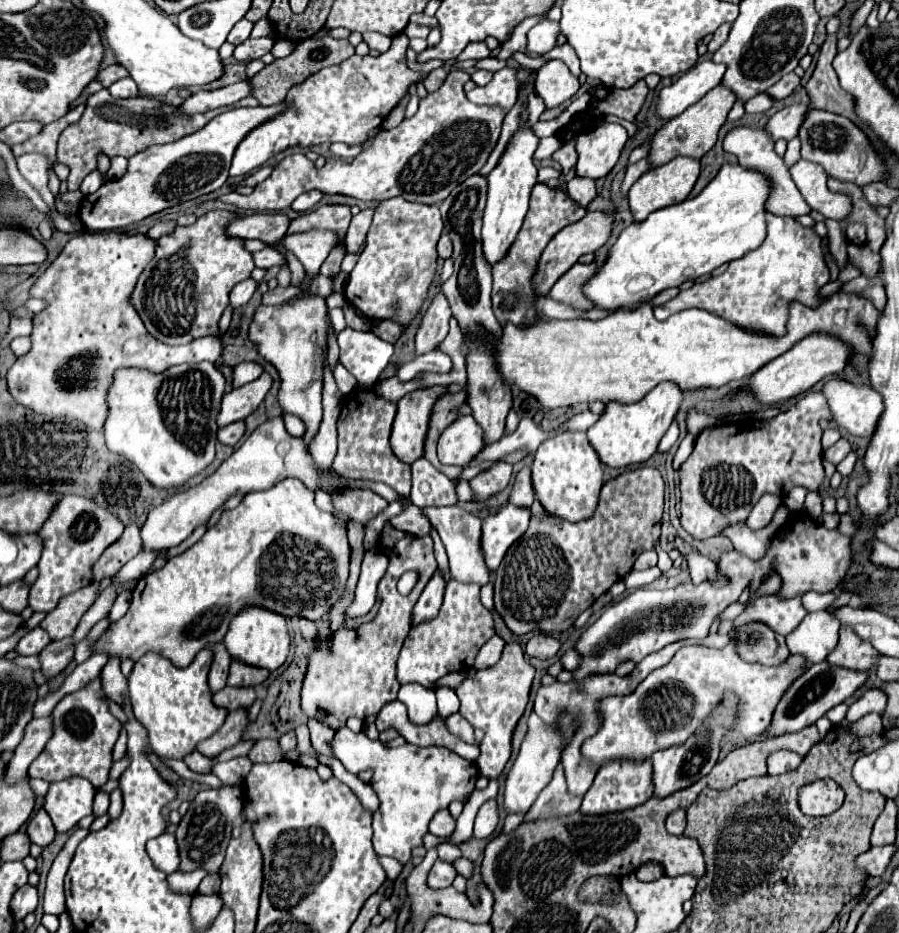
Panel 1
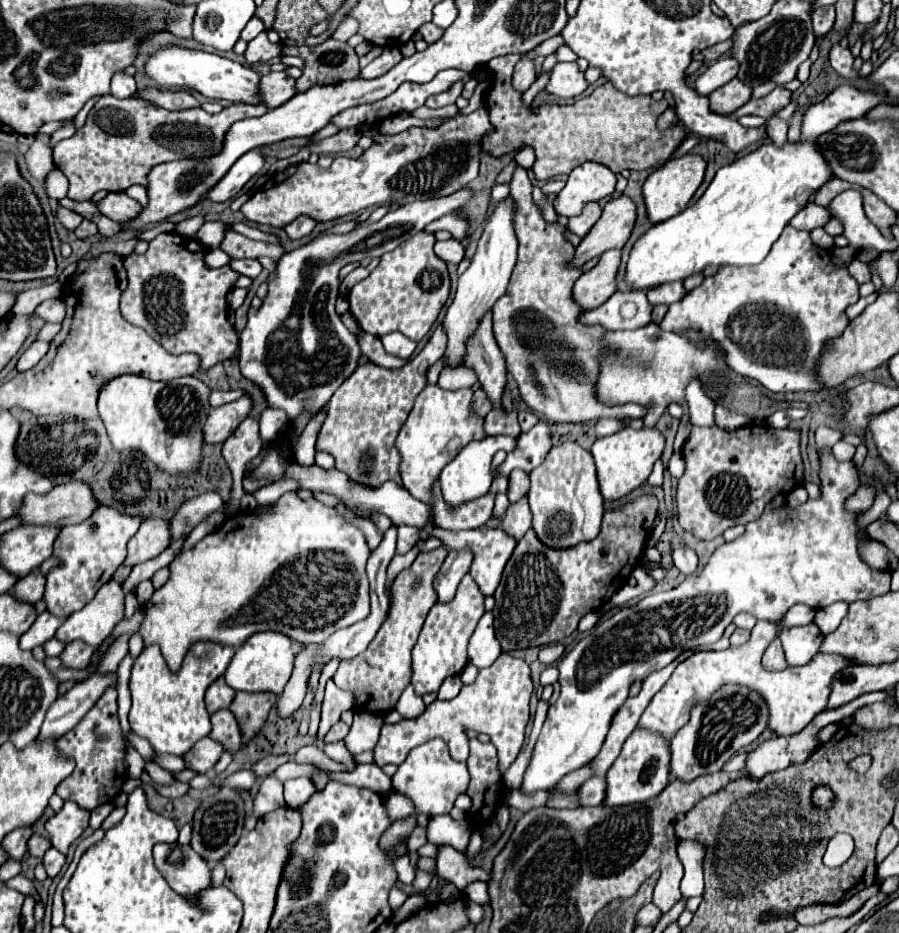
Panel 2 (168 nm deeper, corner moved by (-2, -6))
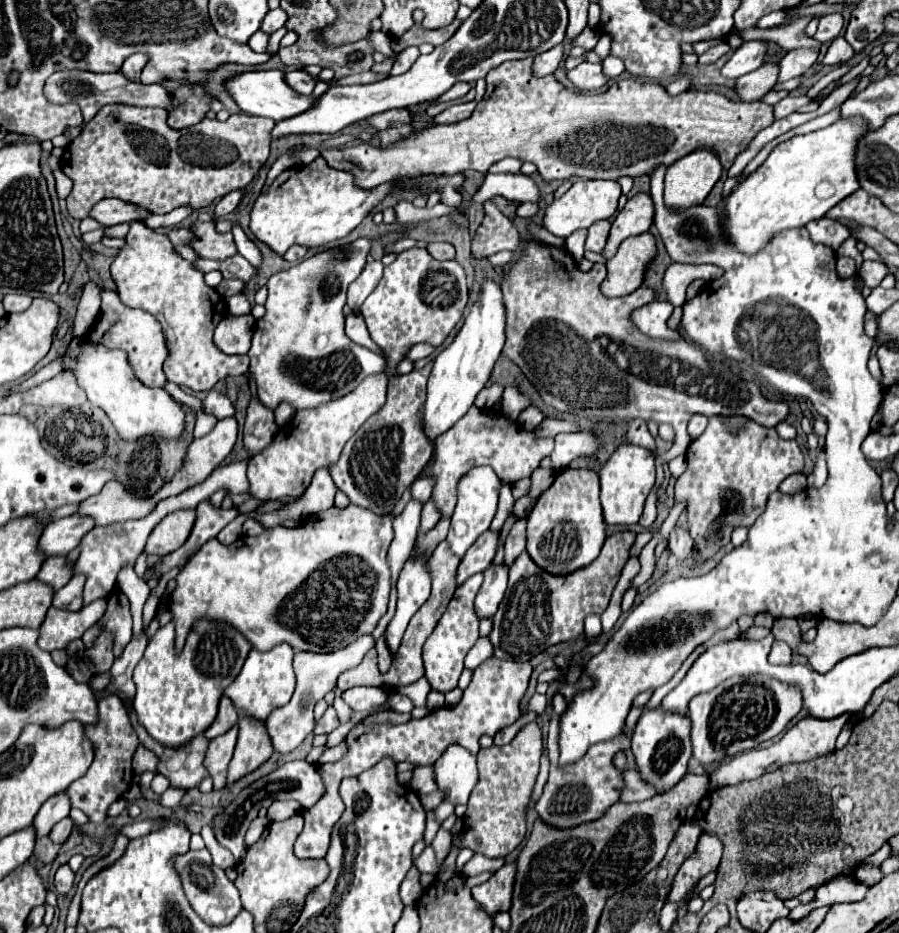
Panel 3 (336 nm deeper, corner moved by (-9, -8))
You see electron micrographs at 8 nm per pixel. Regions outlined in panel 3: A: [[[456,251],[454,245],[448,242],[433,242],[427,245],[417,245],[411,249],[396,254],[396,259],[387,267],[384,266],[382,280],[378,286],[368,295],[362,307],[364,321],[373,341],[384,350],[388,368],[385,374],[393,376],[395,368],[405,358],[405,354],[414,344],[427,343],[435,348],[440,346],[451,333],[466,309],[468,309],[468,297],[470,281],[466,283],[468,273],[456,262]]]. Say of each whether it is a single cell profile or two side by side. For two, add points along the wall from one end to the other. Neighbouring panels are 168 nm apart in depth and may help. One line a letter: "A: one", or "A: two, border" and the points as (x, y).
A: two, border (425, 245), (424, 247), (431, 256), (437, 259), (454, 260)

